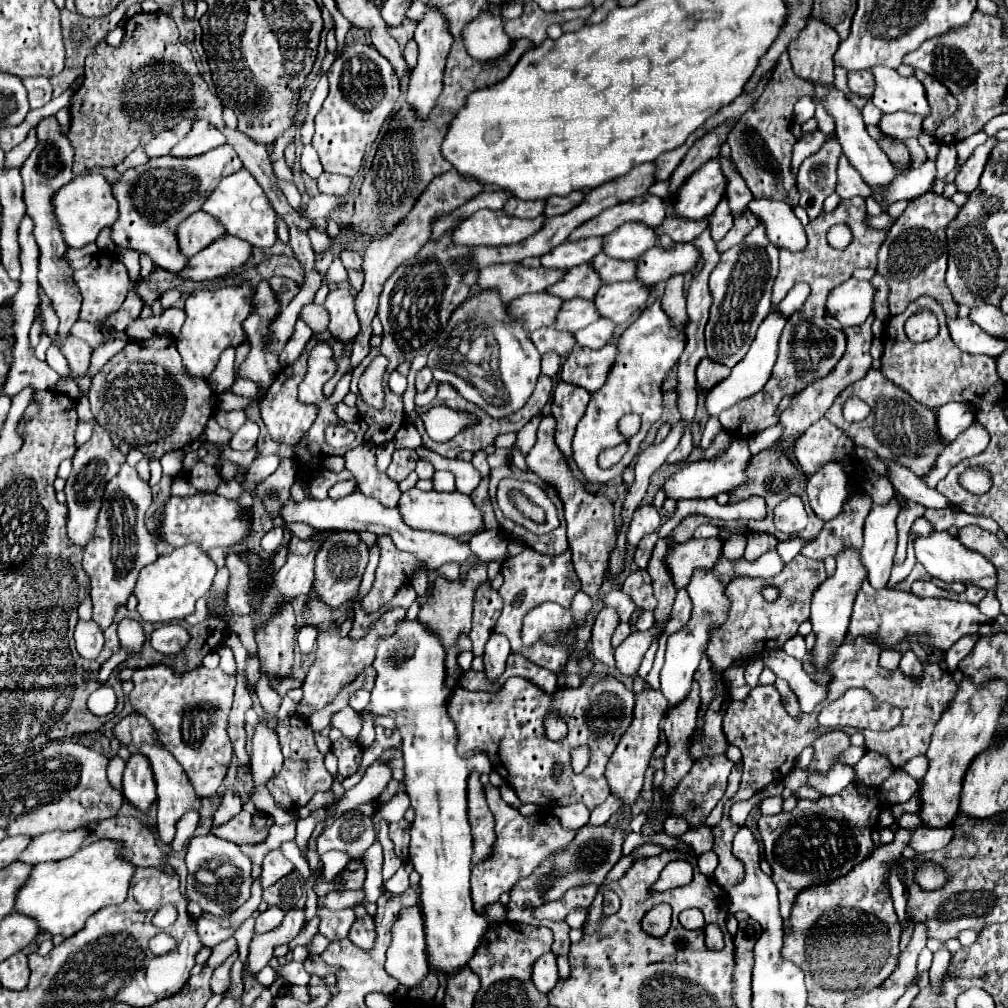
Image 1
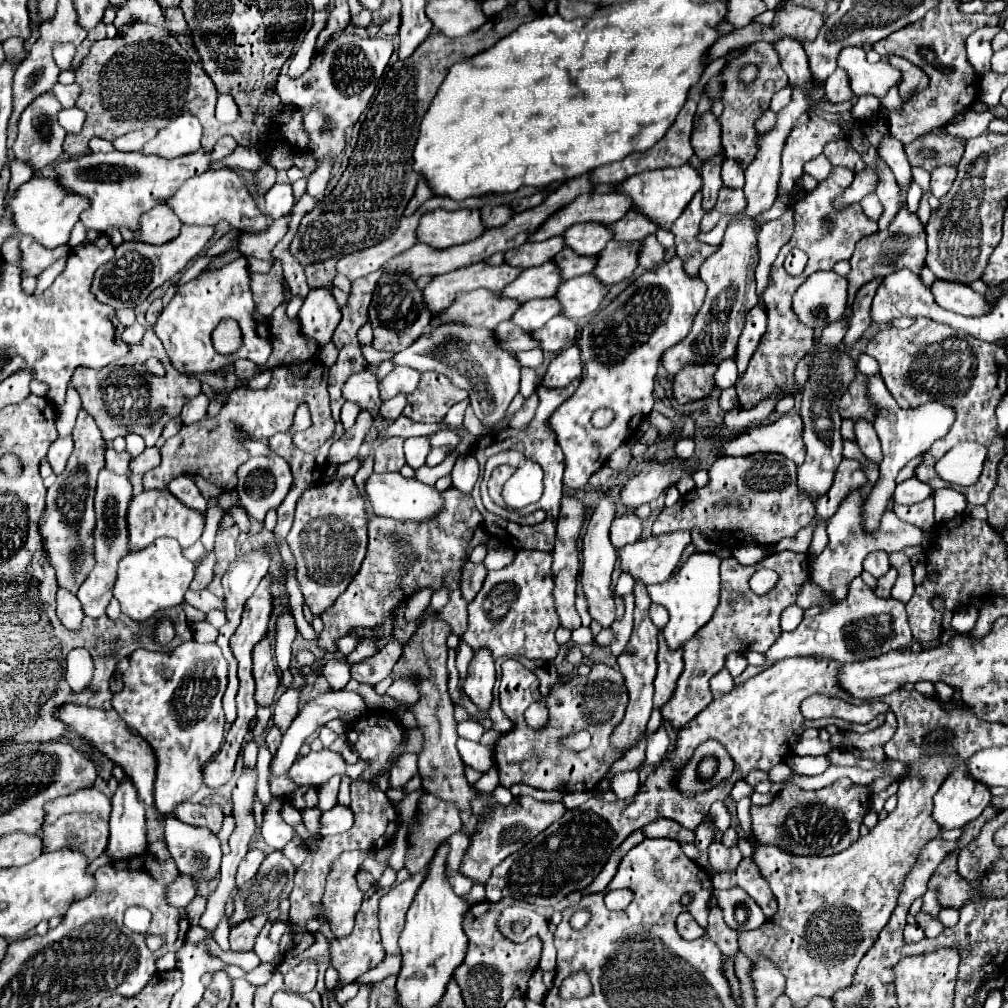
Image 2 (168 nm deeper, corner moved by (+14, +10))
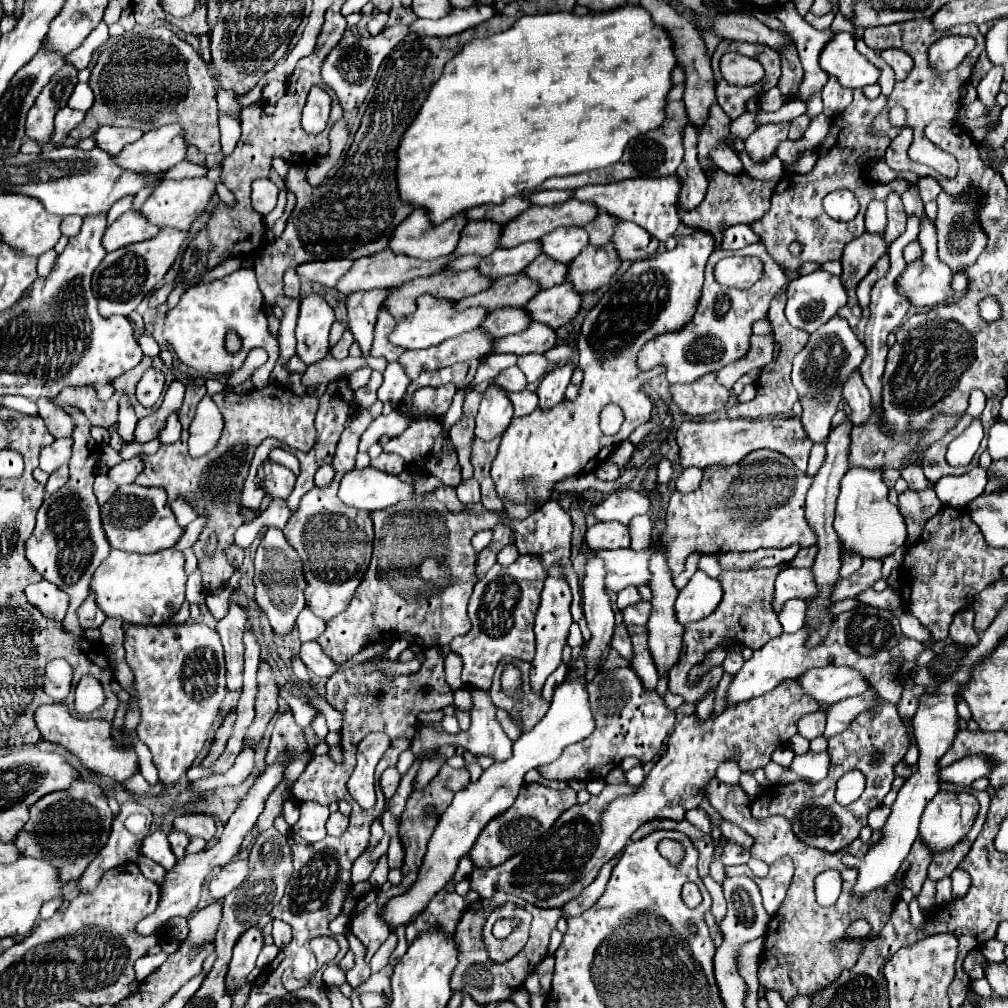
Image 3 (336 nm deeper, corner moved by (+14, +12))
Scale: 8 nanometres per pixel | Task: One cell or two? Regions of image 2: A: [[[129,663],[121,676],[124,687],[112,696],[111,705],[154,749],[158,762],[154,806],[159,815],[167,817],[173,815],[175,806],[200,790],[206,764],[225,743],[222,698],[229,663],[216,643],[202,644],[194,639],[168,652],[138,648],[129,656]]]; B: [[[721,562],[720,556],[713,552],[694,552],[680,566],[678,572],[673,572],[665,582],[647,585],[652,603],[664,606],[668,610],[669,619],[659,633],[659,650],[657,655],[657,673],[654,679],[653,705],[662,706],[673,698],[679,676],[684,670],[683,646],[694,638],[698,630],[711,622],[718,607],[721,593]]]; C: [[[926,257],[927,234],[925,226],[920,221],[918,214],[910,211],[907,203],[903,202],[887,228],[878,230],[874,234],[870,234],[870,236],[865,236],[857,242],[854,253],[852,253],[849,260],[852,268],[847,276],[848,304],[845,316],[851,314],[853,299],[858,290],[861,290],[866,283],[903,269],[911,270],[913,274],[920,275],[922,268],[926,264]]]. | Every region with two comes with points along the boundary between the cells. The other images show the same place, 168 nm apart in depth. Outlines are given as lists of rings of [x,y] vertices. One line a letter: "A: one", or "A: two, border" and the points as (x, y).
A: one
B: two, border (661, 631), (666, 646), (672, 652), (679, 648), (682, 649)
C: one

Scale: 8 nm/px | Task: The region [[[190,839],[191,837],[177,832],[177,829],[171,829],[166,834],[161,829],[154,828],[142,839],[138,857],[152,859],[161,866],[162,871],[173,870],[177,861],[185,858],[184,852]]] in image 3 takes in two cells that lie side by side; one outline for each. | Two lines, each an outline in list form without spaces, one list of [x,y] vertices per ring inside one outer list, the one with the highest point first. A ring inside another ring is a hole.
[[[153,829],[142,839],[140,849],[138,849],[138,857],[152,859],[155,863],[161,866],[162,871],[173,870],[177,863],[177,858],[171,852],[168,841],[168,834],[161,829]]]
[[[171,829],[168,833],[168,841],[170,844],[171,852],[176,856],[177,861],[184,859],[185,849],[190,842],[191,837],[183,835],[183,833],[177,832],[177,829]]]

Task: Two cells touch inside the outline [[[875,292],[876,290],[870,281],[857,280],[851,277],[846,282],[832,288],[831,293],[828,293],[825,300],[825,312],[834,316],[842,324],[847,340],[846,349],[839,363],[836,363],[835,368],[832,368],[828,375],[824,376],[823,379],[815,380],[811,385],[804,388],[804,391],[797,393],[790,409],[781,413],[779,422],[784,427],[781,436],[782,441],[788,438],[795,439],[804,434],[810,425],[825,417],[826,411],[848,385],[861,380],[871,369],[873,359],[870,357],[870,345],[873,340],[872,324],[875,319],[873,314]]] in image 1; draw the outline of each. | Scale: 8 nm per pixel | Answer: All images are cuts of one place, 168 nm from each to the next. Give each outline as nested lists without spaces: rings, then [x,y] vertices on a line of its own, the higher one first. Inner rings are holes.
[[[851,277],[828,293],[825,312],[834,316],[843,328],[859,327],[873,314],[875,292],[870,281]]]
[[[872,314],[859,327],[843,328],[847,344],[844,355],[840,358],[839,363],[836,363],[835,368],[832,368],[831,372],[824,376],[823,379],[815,380],[811,385],[804,388],[804,391],[797,393],[793,398],[790,409],[785,410],[779,416],[779,422],[784,427],[781,436],[782,441],[788,438],[795,439],[797,436],[804,434],[810,425],[825,417],[826,411],[829,410],[834,400],[848,385],[854,384],[854,382],[858,382],[858,380],[866,376],[872,367],[873,361],[870,357],[870,345],[873,340],[872,324],[874,319],[874,314]]]

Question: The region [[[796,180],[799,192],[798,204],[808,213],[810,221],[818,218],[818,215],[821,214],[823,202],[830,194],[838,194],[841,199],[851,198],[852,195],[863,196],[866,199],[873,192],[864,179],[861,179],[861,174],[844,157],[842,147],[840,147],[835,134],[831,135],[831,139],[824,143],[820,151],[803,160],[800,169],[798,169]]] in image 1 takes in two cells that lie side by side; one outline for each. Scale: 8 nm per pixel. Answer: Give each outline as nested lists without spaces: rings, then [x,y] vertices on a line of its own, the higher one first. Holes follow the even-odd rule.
[[[833,134],[831,135],[831,139],[824,143],[820,151],[813,154],[813,156],[805,158],[800,169],[798,169],[796,177],[799,192],[798,204],[808,213],[810,221],[818,218],[818,215],[821,214],[823,211],[823,202],[826,200],[826,197],[835,193],[838,162],[841,155],[843,155],[842,147],[840,147],[836,135]]]
[[[841,155],[837,169],[837,186],[835,194],[838,194],[841,199],[851,198],[854,196],[863,196],[864,199],[872,195],[873,189],[861,179],[861,174],[849,164],[848,159]]]

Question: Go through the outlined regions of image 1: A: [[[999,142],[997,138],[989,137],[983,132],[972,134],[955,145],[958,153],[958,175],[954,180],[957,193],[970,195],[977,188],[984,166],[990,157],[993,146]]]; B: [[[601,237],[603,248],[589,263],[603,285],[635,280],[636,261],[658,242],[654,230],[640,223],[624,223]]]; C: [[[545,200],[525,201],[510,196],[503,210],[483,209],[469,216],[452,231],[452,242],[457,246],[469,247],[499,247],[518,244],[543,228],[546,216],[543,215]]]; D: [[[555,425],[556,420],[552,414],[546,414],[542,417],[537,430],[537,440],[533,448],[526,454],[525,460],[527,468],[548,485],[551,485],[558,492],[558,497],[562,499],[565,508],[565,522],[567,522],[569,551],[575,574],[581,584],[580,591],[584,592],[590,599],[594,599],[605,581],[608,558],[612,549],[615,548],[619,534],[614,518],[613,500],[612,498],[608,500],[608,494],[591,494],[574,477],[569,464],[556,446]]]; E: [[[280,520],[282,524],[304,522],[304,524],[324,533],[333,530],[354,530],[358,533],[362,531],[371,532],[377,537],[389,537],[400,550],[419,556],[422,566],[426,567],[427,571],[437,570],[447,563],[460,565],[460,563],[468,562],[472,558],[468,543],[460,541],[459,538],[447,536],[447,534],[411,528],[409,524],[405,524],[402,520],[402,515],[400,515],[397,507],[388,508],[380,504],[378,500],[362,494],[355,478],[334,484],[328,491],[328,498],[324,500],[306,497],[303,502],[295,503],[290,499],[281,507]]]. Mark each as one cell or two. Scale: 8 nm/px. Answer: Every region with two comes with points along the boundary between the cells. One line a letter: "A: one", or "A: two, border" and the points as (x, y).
A: two, border (988, 136), (973, 151), (959, 166)
B: two, border (601, 251), (614, 259), (633, 259), (635, 261)
C: two, border (502, 210), (509, 215), (520, 218), (533, 218), (542, 215)
D: one
E: two, border (358, 490), (338, 498), (328, 497)

